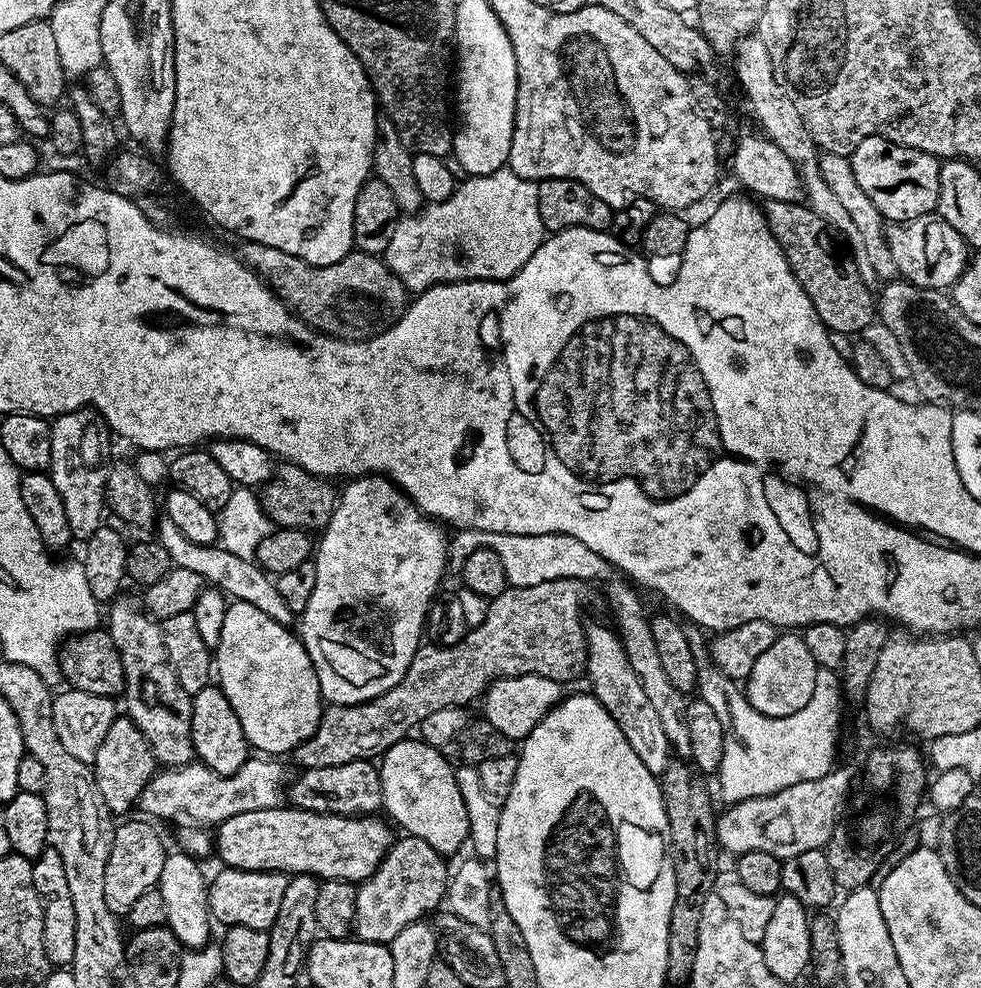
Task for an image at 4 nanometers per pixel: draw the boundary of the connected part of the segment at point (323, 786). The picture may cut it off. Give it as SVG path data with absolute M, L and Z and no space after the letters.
M372 760L342 762L342 766L318 766L299 773L296 785L291 785L290 800L295 807L311 812L333 812L335 816L370 816L381 811L382 782L379 767Z

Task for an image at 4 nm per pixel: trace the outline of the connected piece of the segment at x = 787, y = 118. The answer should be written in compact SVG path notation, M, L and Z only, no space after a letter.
M758 34L743 36L741 40L736 41L735 56L736 80L740 83L740 88L744 91L744 96L748 99L757 122L760 123L759 131L772 140L774 146L778 146L778 150L782 150L782 154L790 158L790 162L796 164L800 180L804 183L804 196L808 207L814 210L814 214L818 214L833 226L850 225L850 214L846 214L842 202L838 202L838 198L822 178L820 156L815 142L812 141L810 130L806 130L794 102L790 102L782 86L774 82L774 66L770 66L770 54L766 54L766 42L762 42Z

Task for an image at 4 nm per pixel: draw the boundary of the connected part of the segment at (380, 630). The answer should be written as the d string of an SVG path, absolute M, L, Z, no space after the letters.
M358 476L347 481L348 484L338 496L338 503L332 512L330 522L322 530L322 535L318 540L318 547L314 552L314 563L316 566L316 585L314 594L310 594L310 603L306 606L304 612L299 613L298 635L304 649L310 654L310 662L318 674L320 683L320 695L329 705L334 704L364 704L367 700L378 698L386 690L392 687L402 679L410 662L414 658L416 651L420 649L422 637L426 632L428 623L428 609L432 606L432 601L436 599L441 591L440 579L448 568L448 546L449 537L444 537L445 529L430 516L425 516L424 511L413 502L403 492L398 485L393 484L387 476Z

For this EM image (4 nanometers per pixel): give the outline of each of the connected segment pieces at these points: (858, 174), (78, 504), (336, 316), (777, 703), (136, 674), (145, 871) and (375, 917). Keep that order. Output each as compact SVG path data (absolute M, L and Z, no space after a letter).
M871 136L858 142L850 159L858 186L866 190L885 221L907 222L936 212L941 166L937 157L910 146L898 146L881 136Z
M79 408L55 417L51 421L50 438L50 475L62 494L62 506L66 506L66 519L70 521L70 530L77 541L87 542L94 530L102 527L106 516L104 487L110 457L108 457L108 424L95 408Z
M251 242L239 246L240 259L256 270L280 301L305 324L326 336L367 340L395 324L410 303L408 289L379 256L353 250L334 266L314 266L294 258L294 254L286 254L286 250L274 250L274 246Z
M792 632L777 635L774 646L768 647L750 670L746 681L746 695L750 706L758 710L763 716L789 716L806 702L810 702L810 694L814 694L816 681L816 663L806 647L803 635Z
M127 594L111 601L109 608L112 609L106 612L106 630L110 638L114 638L118 654L122 654L124 671L122 704L128 707L125 708L127 716L138 726L138 730L142 730L157 765L164 768L180 768L184 764L193 763L196 760L196 751L192 741L192 697L186 690L182 690L182 682L178 682L172 663L168 661L163 627L148 615L139 599L131 600Z
M147 819L128 820L125 824L117 823L112 834L110 858L106 862L106 906L110 906L117 918L127 917L130 906L134 906L141 894L157 887L162 874L162 862L166 855L166 847L160 836L151 828Z
M407 834L401 837L384 855L376 873L356 889L352 923L355 939L389 945L394 938L398 938L403 928L410 926L410 922L425 919L429 915L427 912L435 913L445 899L450 875L449 861L422 838Z

